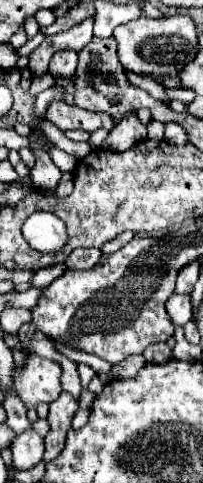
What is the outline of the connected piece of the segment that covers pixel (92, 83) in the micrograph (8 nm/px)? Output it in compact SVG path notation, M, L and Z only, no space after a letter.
M93 38L83 50L79 50L79 68L75 74L75 104L85 110L101 110L109 112L115 122L125 112L149 108L153 112L153 120L161 122L173 122L175 112L171 112L163 102L155 100L149 92L133 86L127 82L123 66L117 60L117 42L111 38Z

